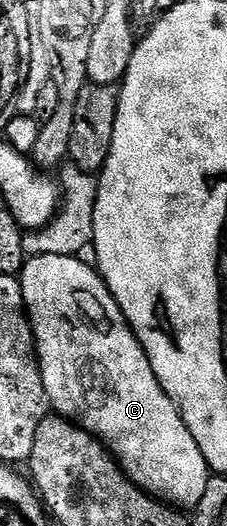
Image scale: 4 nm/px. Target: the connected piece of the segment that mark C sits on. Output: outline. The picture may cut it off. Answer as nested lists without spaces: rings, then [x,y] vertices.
[[[33,256],[25,259],[18,273],[51,411],[95,436],[137,488],[177,510],[194,510],[202,502],[210,479],[206,458],[202,458],[202,450],[198,450],[198,442],[194,442],[194,434],[190,434],[174,402],[162,390],[146,350],[132,333],[99,271],[82,261],[80,256]]]

